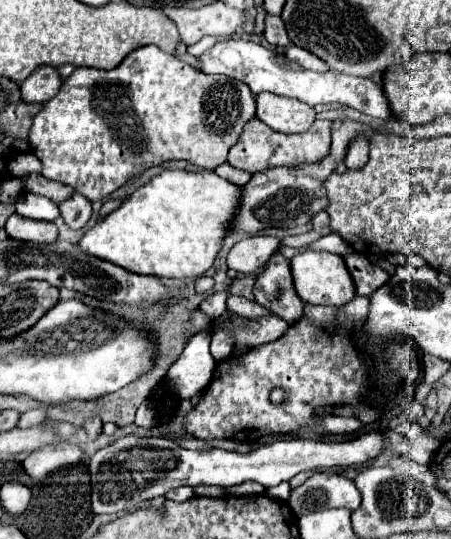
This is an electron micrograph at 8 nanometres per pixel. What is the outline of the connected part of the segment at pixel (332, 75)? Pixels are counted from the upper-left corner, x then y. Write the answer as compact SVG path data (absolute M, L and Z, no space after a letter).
M244 39L218 41L204 55L200 55L198 61L200 61L198 71L206 73L206 75L212 73L212 75L228 75L232 79L238 79L238 81L246 83L254 95L270 91L276 95L304 101L308 105L338 103L338 105L348 105L352 109L358 109L370 117L378 117L378 119L390 117L390 107L388 107L384 91L374 87L374 83L370 83L370 79L352 77L352 75L344 75L344 73L336 73L336 71L314 73L314 71L298 67L296 63L290 63L284 55L268 51L262 45L252 43L252 41L244 41Z

